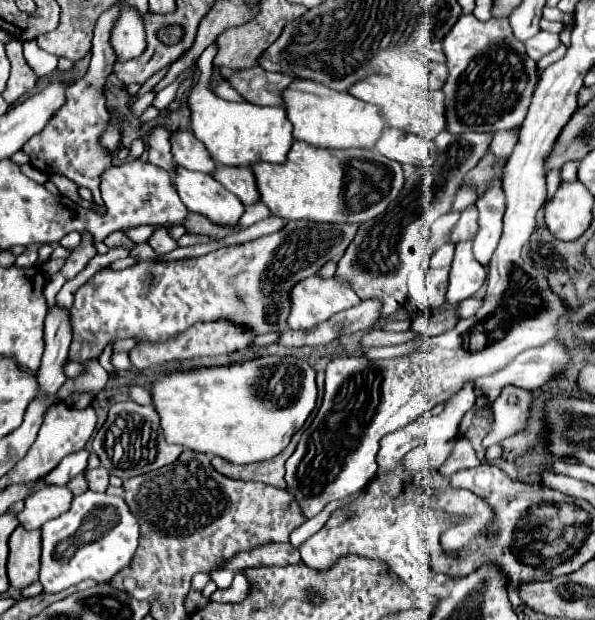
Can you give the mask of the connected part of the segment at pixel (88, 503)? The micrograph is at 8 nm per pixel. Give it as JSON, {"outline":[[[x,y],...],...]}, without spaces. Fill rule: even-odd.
{"outline":[[[86,490],[72,500],[72,508],[66,514],[42,526],[42,568],[38,582],[44,592],[62,592],[86,578],[108,582],[118,570],[130,564],[138,538],[138,520],[120,496]]]}

